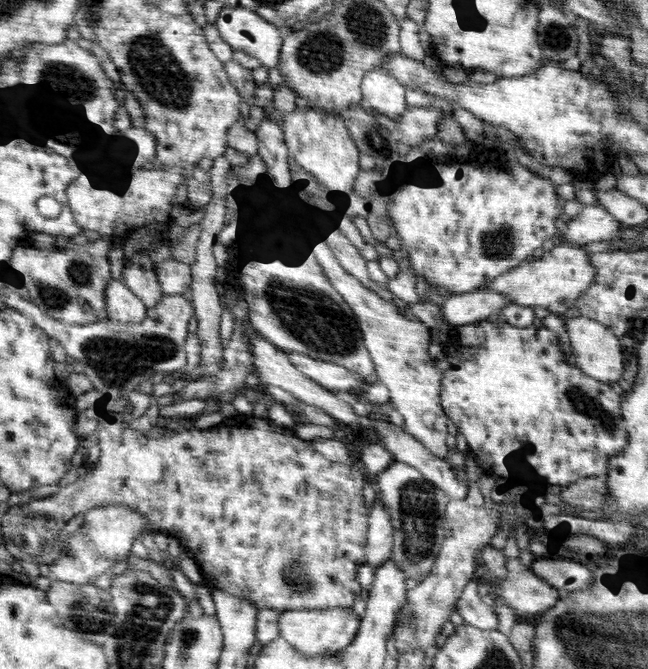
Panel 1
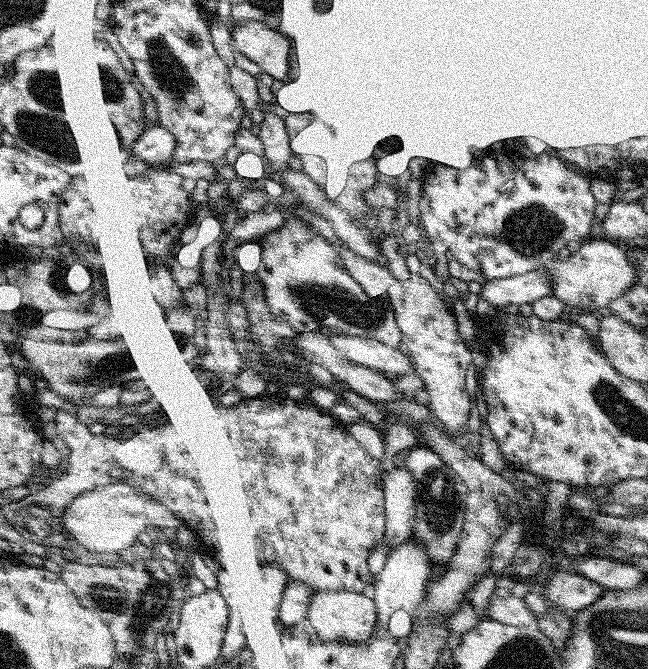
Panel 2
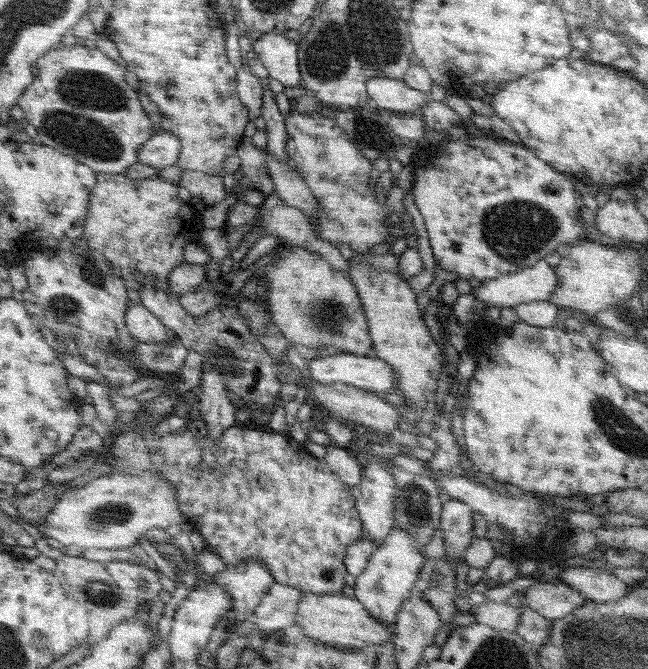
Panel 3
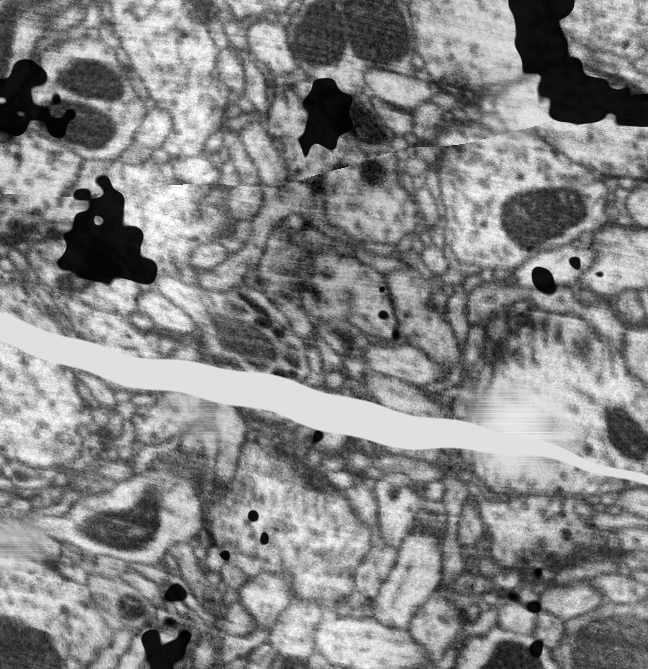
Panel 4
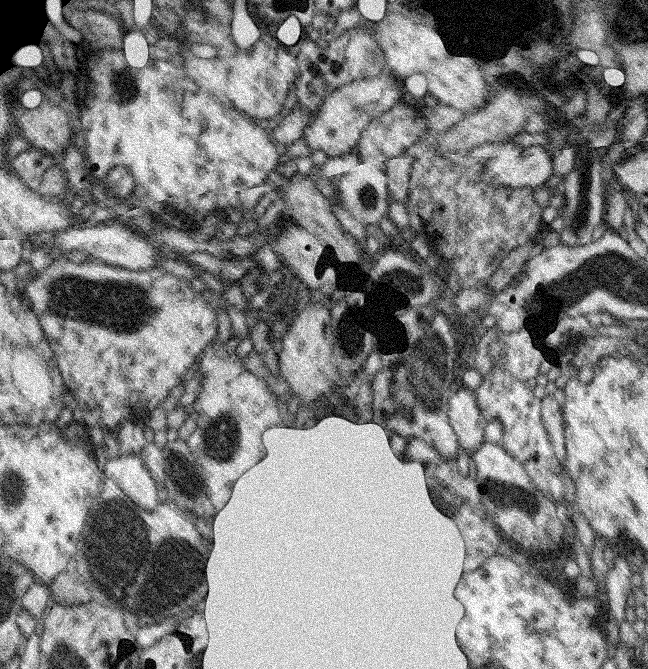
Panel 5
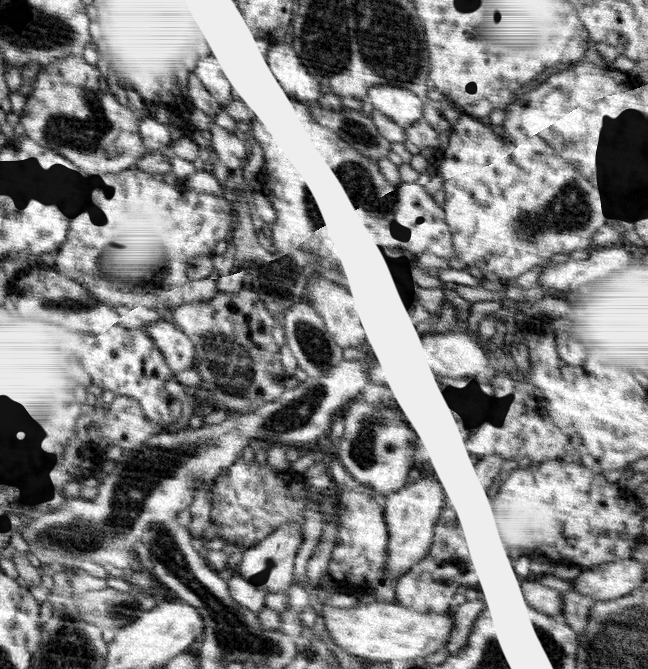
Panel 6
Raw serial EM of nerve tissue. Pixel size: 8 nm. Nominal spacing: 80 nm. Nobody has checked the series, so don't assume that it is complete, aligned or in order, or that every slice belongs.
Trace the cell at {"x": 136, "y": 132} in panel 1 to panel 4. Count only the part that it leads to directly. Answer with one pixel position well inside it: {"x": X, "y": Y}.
{"x": 155, "y": 129}

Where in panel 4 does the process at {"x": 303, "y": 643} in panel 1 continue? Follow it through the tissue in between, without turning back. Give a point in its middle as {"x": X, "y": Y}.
{"x": 364, "y": 647}

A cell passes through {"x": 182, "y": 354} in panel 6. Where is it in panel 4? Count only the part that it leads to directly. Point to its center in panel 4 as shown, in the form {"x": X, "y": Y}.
{"x": 168, "y": 316}

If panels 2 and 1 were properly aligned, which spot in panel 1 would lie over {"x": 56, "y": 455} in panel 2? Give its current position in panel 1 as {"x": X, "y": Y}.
{"x": 89, "y": 448}

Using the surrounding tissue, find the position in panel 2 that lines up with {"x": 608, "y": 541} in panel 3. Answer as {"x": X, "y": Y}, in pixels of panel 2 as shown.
{"x": 630, "y": 531}

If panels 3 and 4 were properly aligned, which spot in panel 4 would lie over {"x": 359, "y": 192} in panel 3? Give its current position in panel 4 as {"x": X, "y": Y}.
{"x": 379, "y": 179}

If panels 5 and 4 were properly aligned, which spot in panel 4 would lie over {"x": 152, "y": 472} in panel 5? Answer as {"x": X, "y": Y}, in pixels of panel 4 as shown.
{"x": 385, "y": 108}

